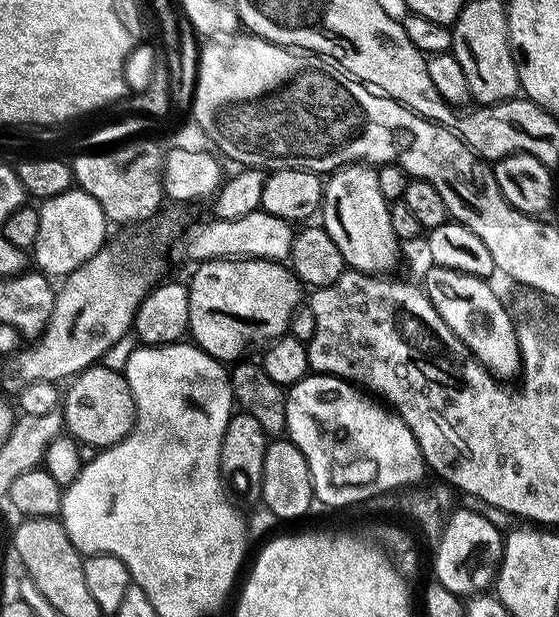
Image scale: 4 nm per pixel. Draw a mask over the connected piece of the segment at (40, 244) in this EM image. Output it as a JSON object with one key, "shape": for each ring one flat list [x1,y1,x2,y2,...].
{"shape":[[73,187,62,191,62,195,47,197,39,202,38,208,38,239,32,244,30,257,34,265,36,261,35,268,49,278,70,276,105,248,104,236,108,233,110,222,102,207,98,207,98,199,94,199,94,195,86,195,86,191]]}

